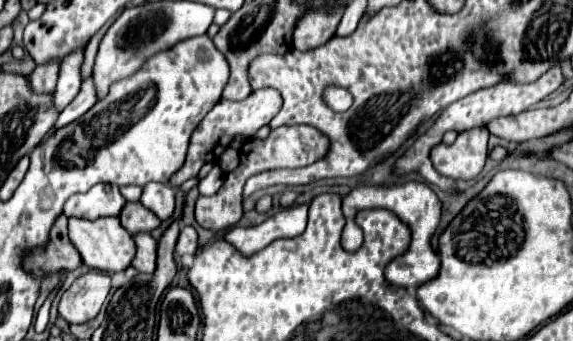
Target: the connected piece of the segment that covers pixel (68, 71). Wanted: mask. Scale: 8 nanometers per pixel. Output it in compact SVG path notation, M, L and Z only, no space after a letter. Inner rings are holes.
M85 47L71 51L69 55L65 55L65 61L61 63L59 81L57 81L57 87L55 87L55 107L59 111L63 111L65 105L69 105L69 101L73 101L73 97L79 93L79 87L81 87L81 65L83 65L83 59L85 59L83 51L85 51Z

